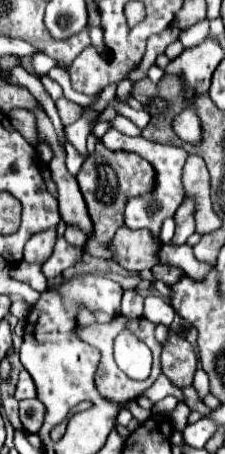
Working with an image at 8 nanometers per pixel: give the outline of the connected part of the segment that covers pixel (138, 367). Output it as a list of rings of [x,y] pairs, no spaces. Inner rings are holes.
[[[123,330],[114,342],[114,359],[130,378],[146,378],[152,368],[152,352],[129,330]]]

